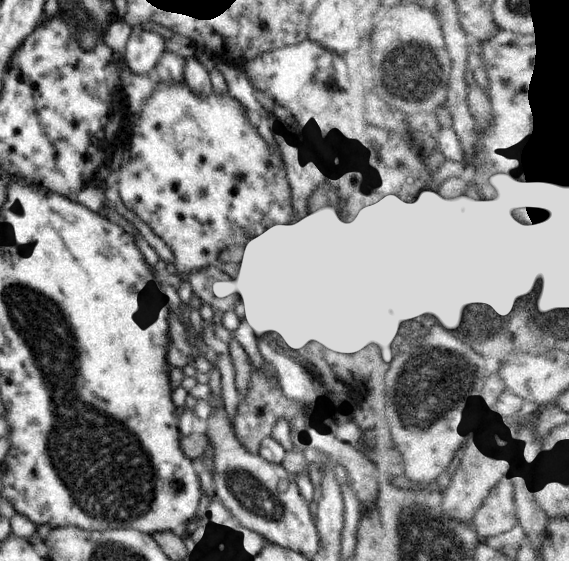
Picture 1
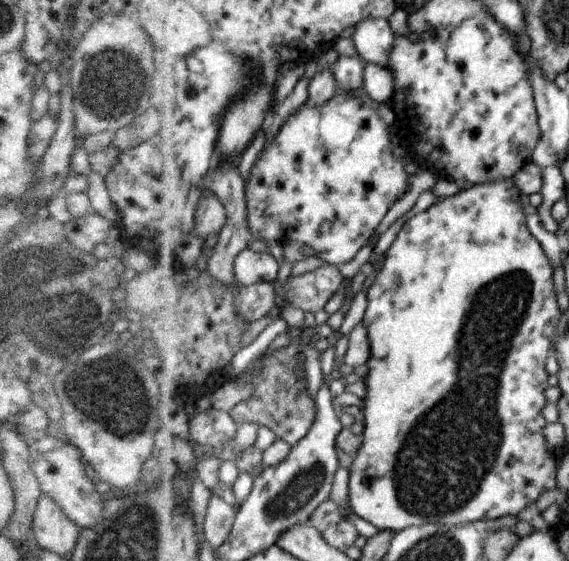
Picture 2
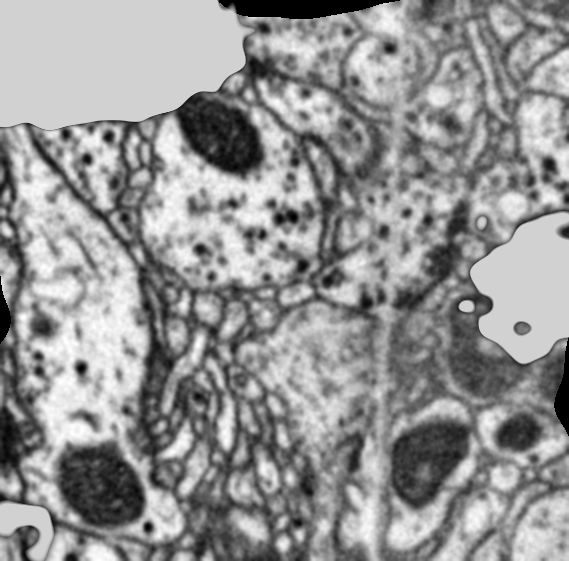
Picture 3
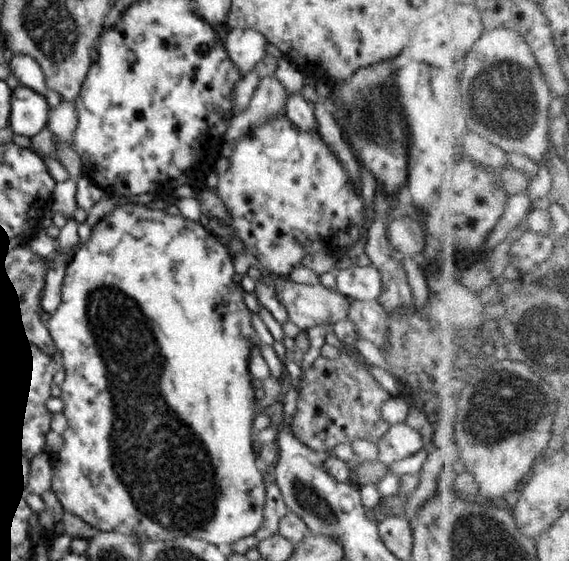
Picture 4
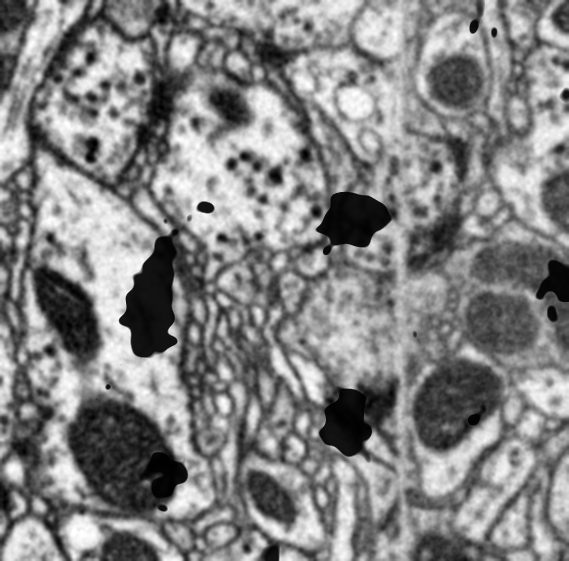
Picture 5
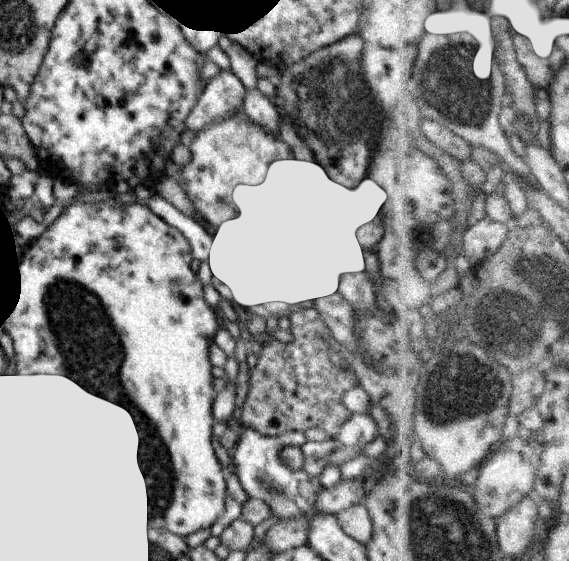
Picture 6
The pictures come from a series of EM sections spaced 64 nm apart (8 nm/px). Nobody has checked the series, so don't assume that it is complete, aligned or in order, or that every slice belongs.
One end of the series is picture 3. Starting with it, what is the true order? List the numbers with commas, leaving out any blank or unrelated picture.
3, 5, 1, 2, 4, 6

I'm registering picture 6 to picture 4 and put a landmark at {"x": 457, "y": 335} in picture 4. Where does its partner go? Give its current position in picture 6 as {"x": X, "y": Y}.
{"x": 413, "y": 320}

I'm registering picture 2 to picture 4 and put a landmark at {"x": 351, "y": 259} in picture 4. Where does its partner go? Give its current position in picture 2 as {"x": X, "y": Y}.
{"x": 262, "y": 245}

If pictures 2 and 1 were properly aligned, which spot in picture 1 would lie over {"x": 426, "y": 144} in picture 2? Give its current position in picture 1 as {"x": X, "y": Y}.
{"x": 102, "y": 152}

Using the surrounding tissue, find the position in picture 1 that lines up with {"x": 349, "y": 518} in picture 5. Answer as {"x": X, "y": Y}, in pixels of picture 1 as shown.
{"x": 332, "y": 513}

